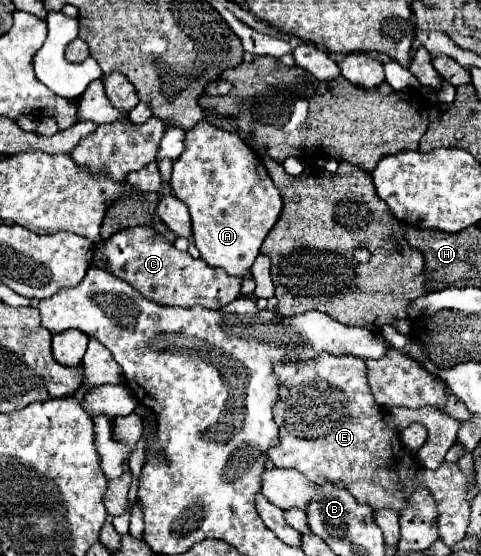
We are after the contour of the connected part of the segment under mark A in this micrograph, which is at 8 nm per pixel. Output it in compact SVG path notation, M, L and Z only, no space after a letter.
M202 119L194 129L186 133L184 151L174 161L170 185L172 185L172 193L180 201L184 201L190 211L192 239L200 251L200 257L210 267L222 267L228 275L242 277L244 271L252 267L266 235L276 225L282 211L280 191L274 187L262 159L236 133L222 131L216 125Z

